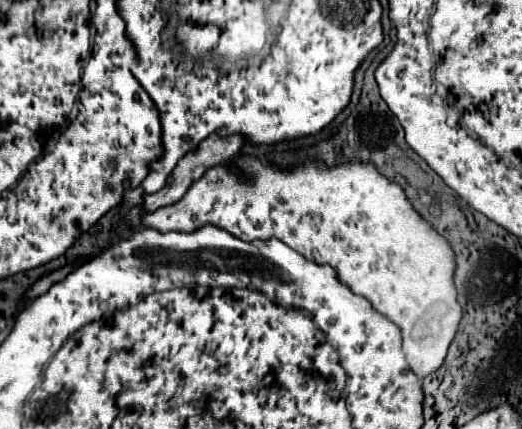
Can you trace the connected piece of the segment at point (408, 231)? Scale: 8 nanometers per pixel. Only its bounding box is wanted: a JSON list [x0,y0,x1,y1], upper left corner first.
[143,157,461,377]

